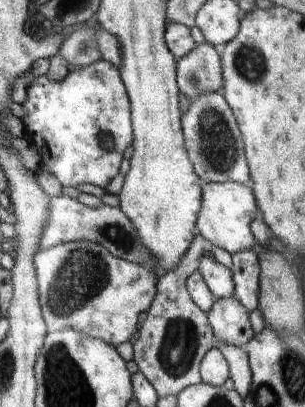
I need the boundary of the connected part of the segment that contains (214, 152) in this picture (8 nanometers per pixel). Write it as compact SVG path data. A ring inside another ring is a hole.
M208 92L191 100L183 111L183 134L186 135L186 147L189 159L203 182L239 182L250 186L249 163L246 161L245 143L233 111L222 93Z

